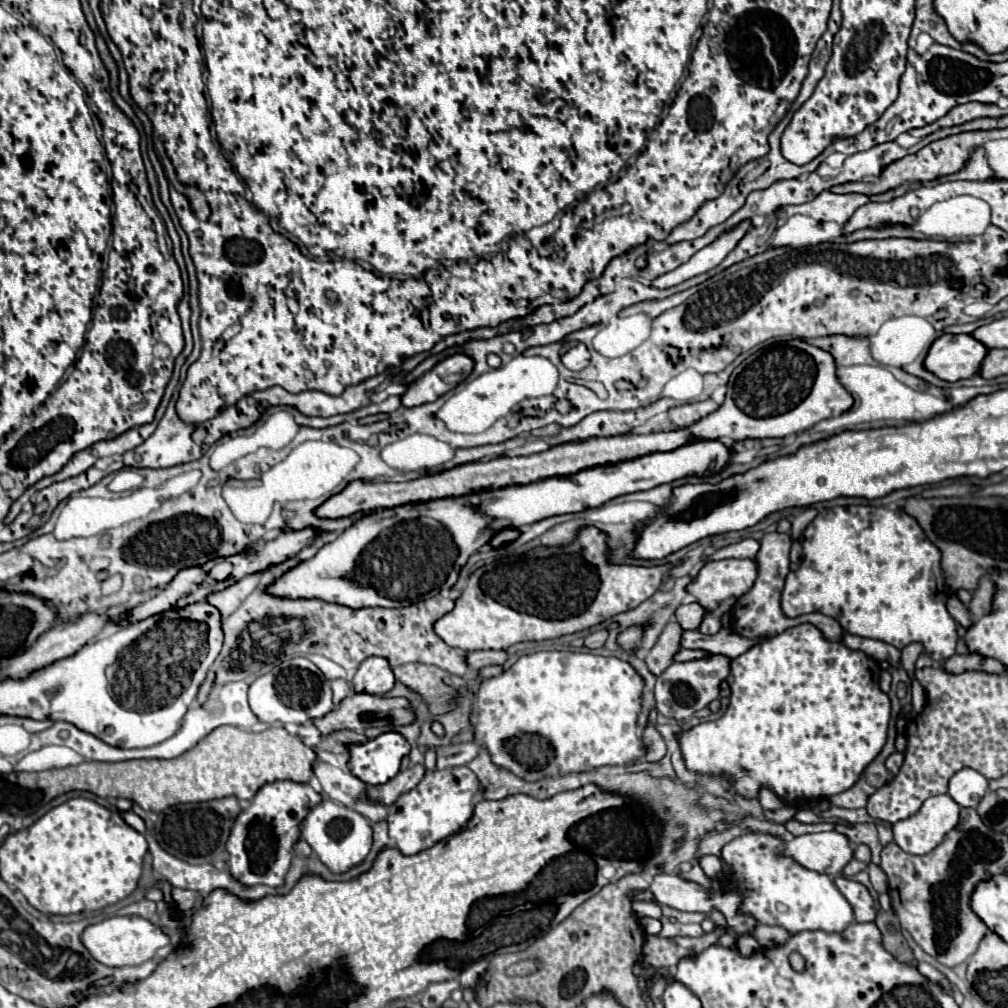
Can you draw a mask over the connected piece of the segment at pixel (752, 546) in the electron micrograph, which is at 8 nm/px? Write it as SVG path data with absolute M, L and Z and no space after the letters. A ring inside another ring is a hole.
M744 539L736 545L730 545L730 547L722 547L718 549L716 553L712 553L712 557L708 559L728 559L728 557L736 557L736 559L754 559L758 555L758 541L754 539Z

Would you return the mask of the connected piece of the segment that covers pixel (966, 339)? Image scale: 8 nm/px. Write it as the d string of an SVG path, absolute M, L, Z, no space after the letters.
M942 335L932 343L924 365L944 381L958 381L980 375L986 355L988 347L972 335Z

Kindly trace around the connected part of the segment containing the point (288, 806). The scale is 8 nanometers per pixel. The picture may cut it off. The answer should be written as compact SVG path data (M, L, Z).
M274 781L260 787L250 805L236 817L226 841L230 875L244 887L282 887L292 863L294 845L300 841L302 821L306 819L310 807L316 805L320 799L322 797L306 783Z

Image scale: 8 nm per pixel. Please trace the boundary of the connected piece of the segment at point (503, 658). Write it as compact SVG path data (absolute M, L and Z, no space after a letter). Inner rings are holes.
M472 651L466 653L466 661L472 669L480 669L486 665L504 665L508 661L506 651Z

